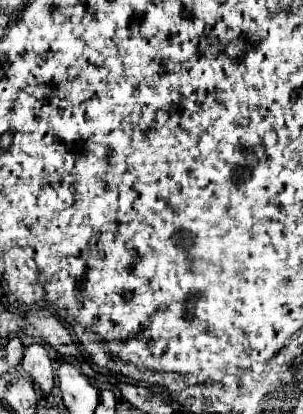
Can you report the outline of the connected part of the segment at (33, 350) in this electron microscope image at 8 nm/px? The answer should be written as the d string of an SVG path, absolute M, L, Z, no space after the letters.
M42 344L28 346L24 352L22 370L40 386L42 392L50 392L54 388L54 370L46 346Z

